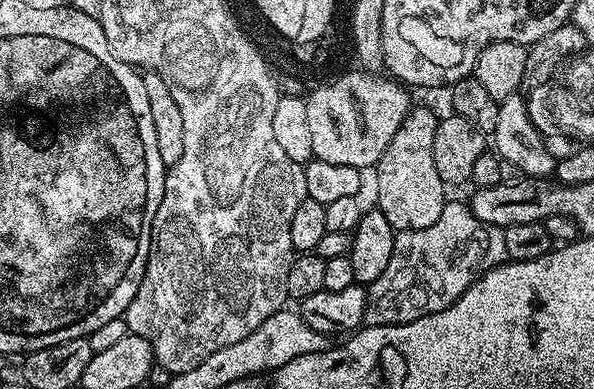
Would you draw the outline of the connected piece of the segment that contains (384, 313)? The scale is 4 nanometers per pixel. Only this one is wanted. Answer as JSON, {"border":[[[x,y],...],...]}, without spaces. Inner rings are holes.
{"border":[[[423,229],[398,231],[395,234],[395,249],[391,249],[391,261],[387,269],[373,283],[368,284],[369,300],[365,306],[367,327],[403,325],[424,315],[439,313],[463,297],[465,290],[483,273],[473,271],[473,275],[417,275],[417,235]]]}

